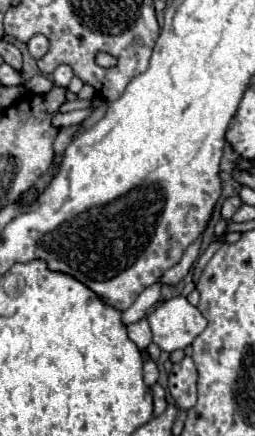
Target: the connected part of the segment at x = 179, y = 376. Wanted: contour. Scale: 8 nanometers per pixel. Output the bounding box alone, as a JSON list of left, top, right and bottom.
[169,357,197,411]

